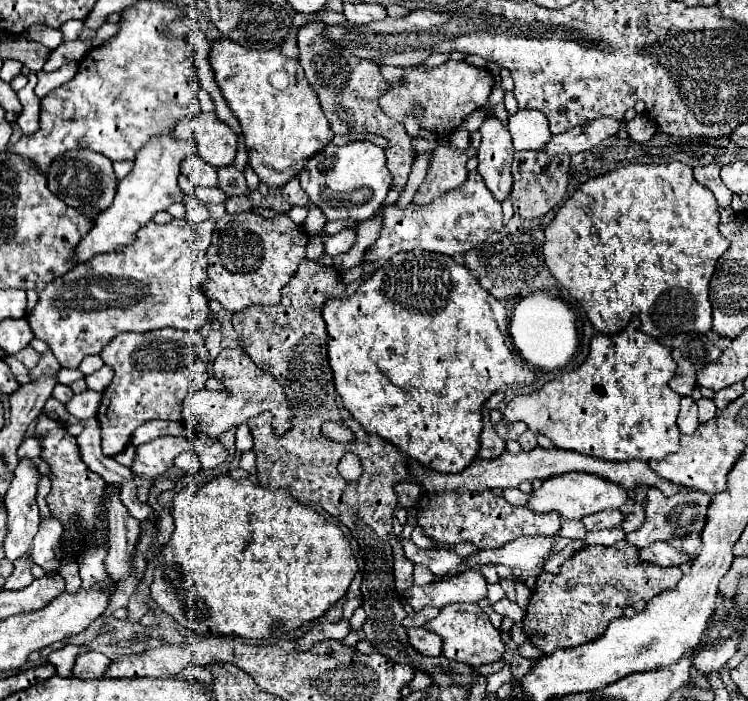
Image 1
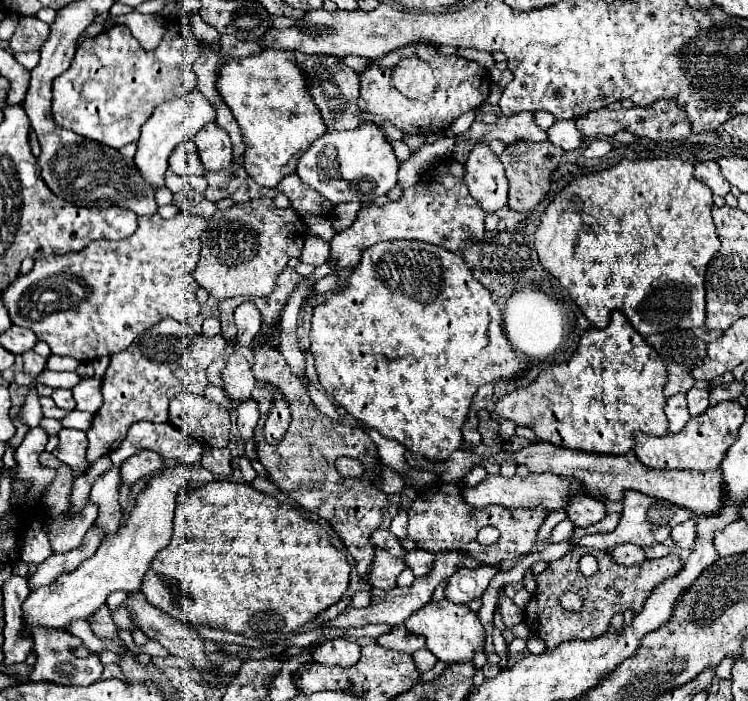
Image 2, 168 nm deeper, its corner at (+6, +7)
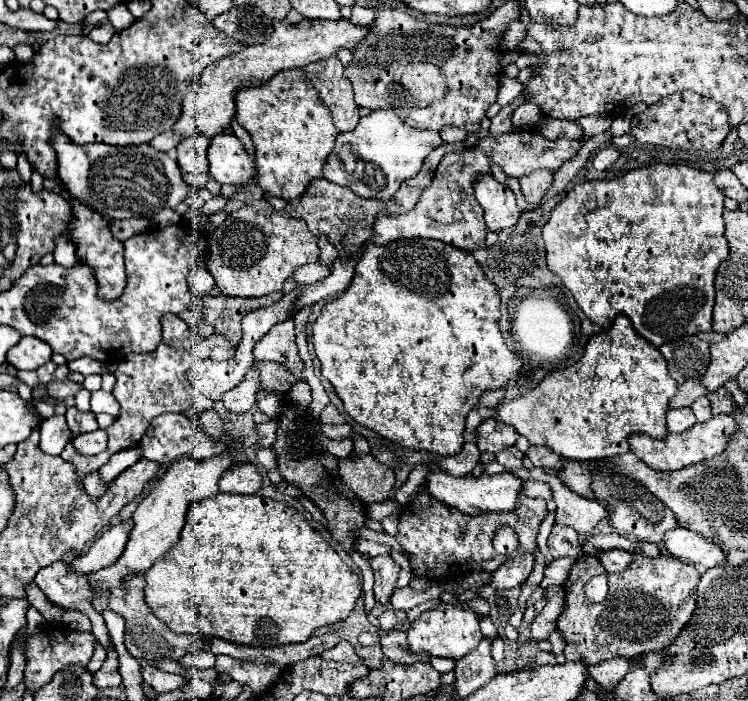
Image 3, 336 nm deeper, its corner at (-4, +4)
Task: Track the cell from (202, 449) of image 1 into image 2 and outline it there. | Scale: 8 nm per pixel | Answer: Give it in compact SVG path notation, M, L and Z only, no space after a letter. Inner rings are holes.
M204 446L202 466L208 468L216 476L228 476L232 472L232 468L230 468L230 450L228 448L210 450L208 446Z

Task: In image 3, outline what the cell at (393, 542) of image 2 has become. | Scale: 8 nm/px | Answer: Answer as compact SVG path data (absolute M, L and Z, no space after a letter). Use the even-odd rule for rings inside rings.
M360 541L360 543L356 545L356 549L358 549L362 555L368 555L368 557L390 555L390 547L380 545L380 543L374 543L374 541Z

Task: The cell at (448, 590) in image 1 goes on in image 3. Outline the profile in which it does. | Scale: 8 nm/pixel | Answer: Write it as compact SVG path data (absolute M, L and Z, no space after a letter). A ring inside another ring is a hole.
M522 553L492 573L492 585L496 589L512 589L516 585L522 585L526 577L532 573L534 567L534 553Z

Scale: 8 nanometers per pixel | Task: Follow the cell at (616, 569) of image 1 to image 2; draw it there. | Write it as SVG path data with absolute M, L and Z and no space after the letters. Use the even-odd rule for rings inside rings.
M580 546L568 552L566 556L550 562L542 574L534 576L538 588L532 594L524 610L524 622L530 628L532 636L538 636L544 640L546 648L554 648L556 644L566 642L566 640L598 638L610 628L610 620L616 612L626 612L626 610L640 612L652 588L660 584L662 580L674 576L680 570L680 566L682 566L682 560L676 554L668 554L664 558L654 558L654 560L644 560L642 564L636 564L636 566L622 566L614 562L614 558L610 558L610 550L594 550L594 548ZM584 554L596 556L598 566L600 566L600 570L590 578L582 576L578 570L578 560ZM568 590L572 590L574 594L582 598L582 610L570 612L560 606L560 596Z

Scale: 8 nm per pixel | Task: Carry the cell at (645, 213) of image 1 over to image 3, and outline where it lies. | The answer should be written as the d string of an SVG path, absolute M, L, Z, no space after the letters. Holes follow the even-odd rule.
M656 163L650 167L634 169L628 171L624 177L612 179L612 181L586 181L582 185L576 185L552 211L550 221L542 229L542 237L546 243L546 265L548 269L560 277L560 281L568 287L568 291L574 295L578 307L584 311L584 315L600 325L600 327L610 327L616 315L626 315L634 329L648 339L652 345L660 347L676 337L684 335L696 335L700 331L710 331L712 327L712 307L715 303L715 278L718 265L728 257L728 241L724 237L724 193L714 185L714 173L708 171L698 171L686 165L664 165Z

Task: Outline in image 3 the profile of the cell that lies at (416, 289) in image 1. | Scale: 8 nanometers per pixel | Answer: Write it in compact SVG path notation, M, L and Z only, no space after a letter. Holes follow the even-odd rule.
M420 237L398 239L384 247L374 245L374 243L368 243L364 247L362 257L354 267L354 277L352 277L348 289L340 297L326 303L320 311L320 315L316 317L316 321L312 323L312 343L314 343L314 351L320 359L320 363L322 363L322 375L334 385L338 397L344 403L344 411L356 423L360 423L366 429L372 429L376 435L380 435L400 447L414 449L414 451L426 451L426 453L438 455L438 457L448 457L448 455L456 455L462 449L464 421L466 421L468 411L478 403L478 397L486 389L504 387L510 379L516 379L522 369L522 359L506 347L498 321L500 321L500 295L498 295L496 287L486 279L482 267L472 257L472 253L456 249L456 247L436 241L436 239L420 239Z

